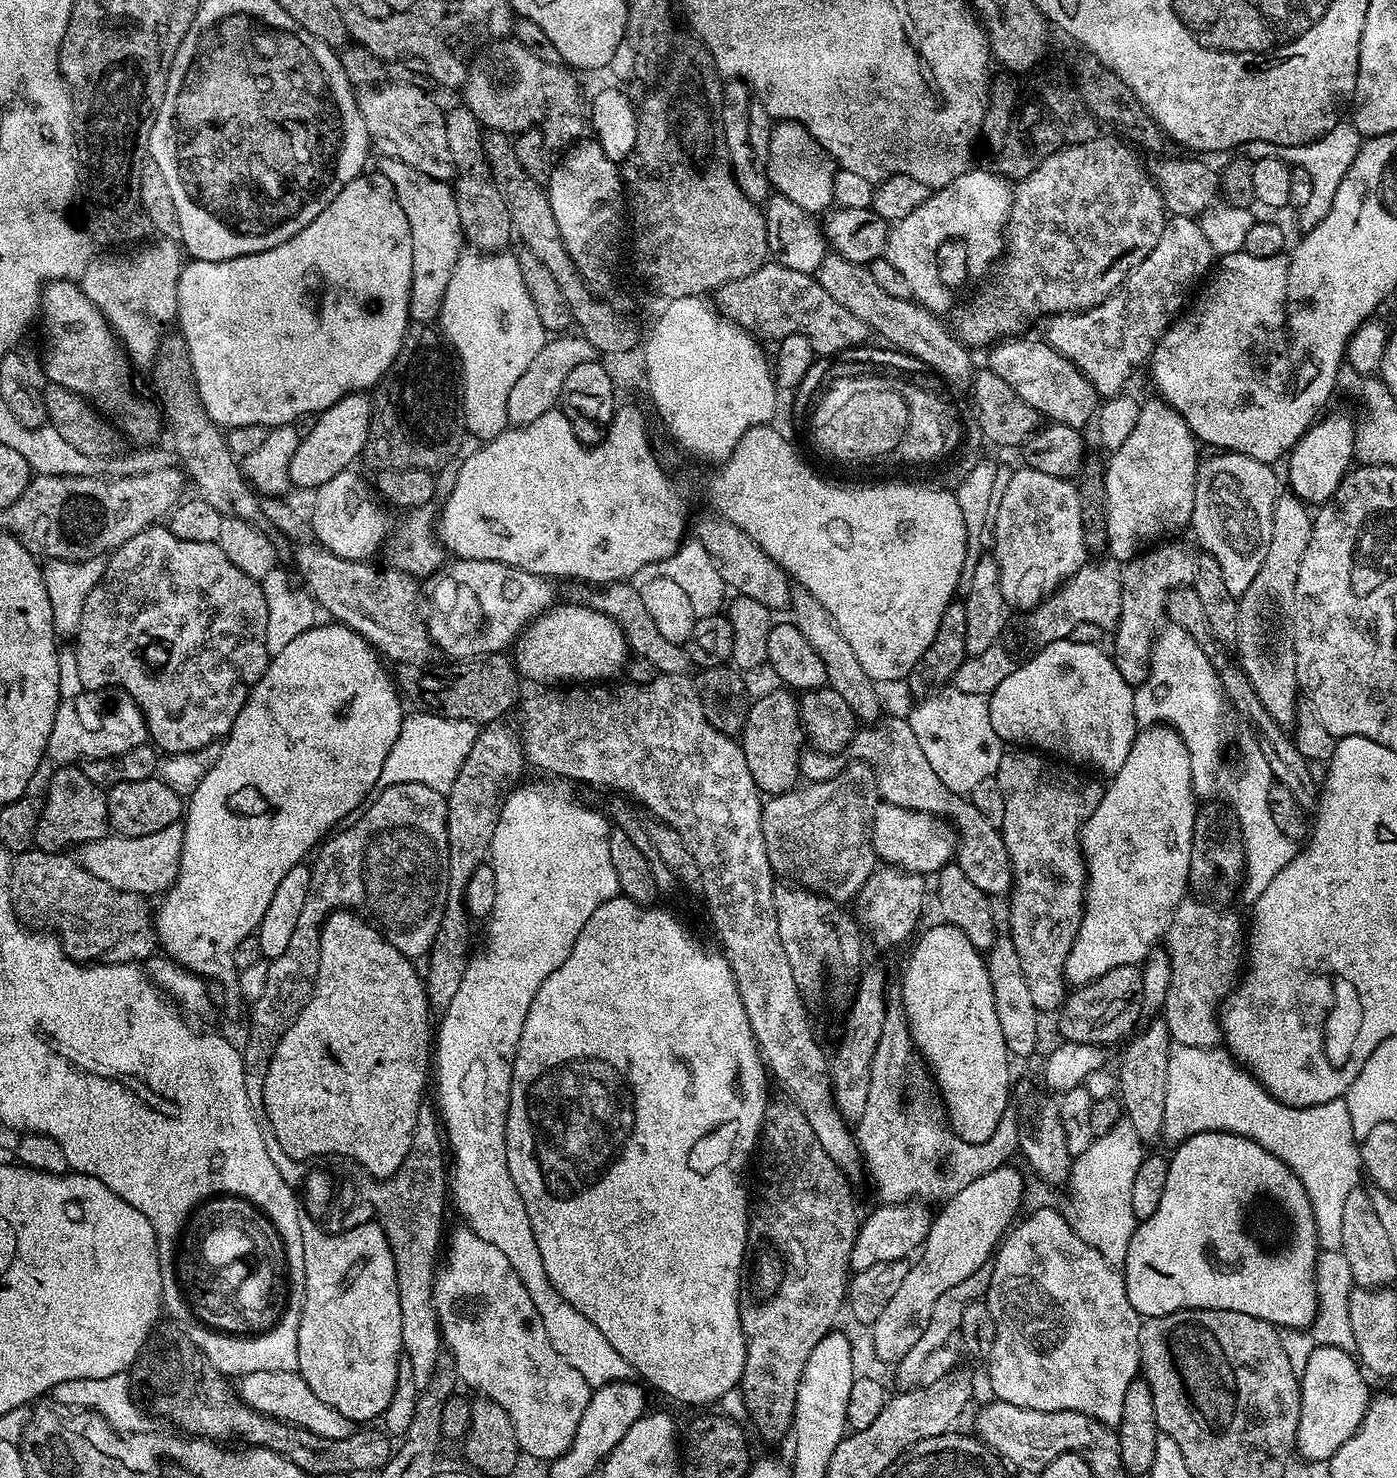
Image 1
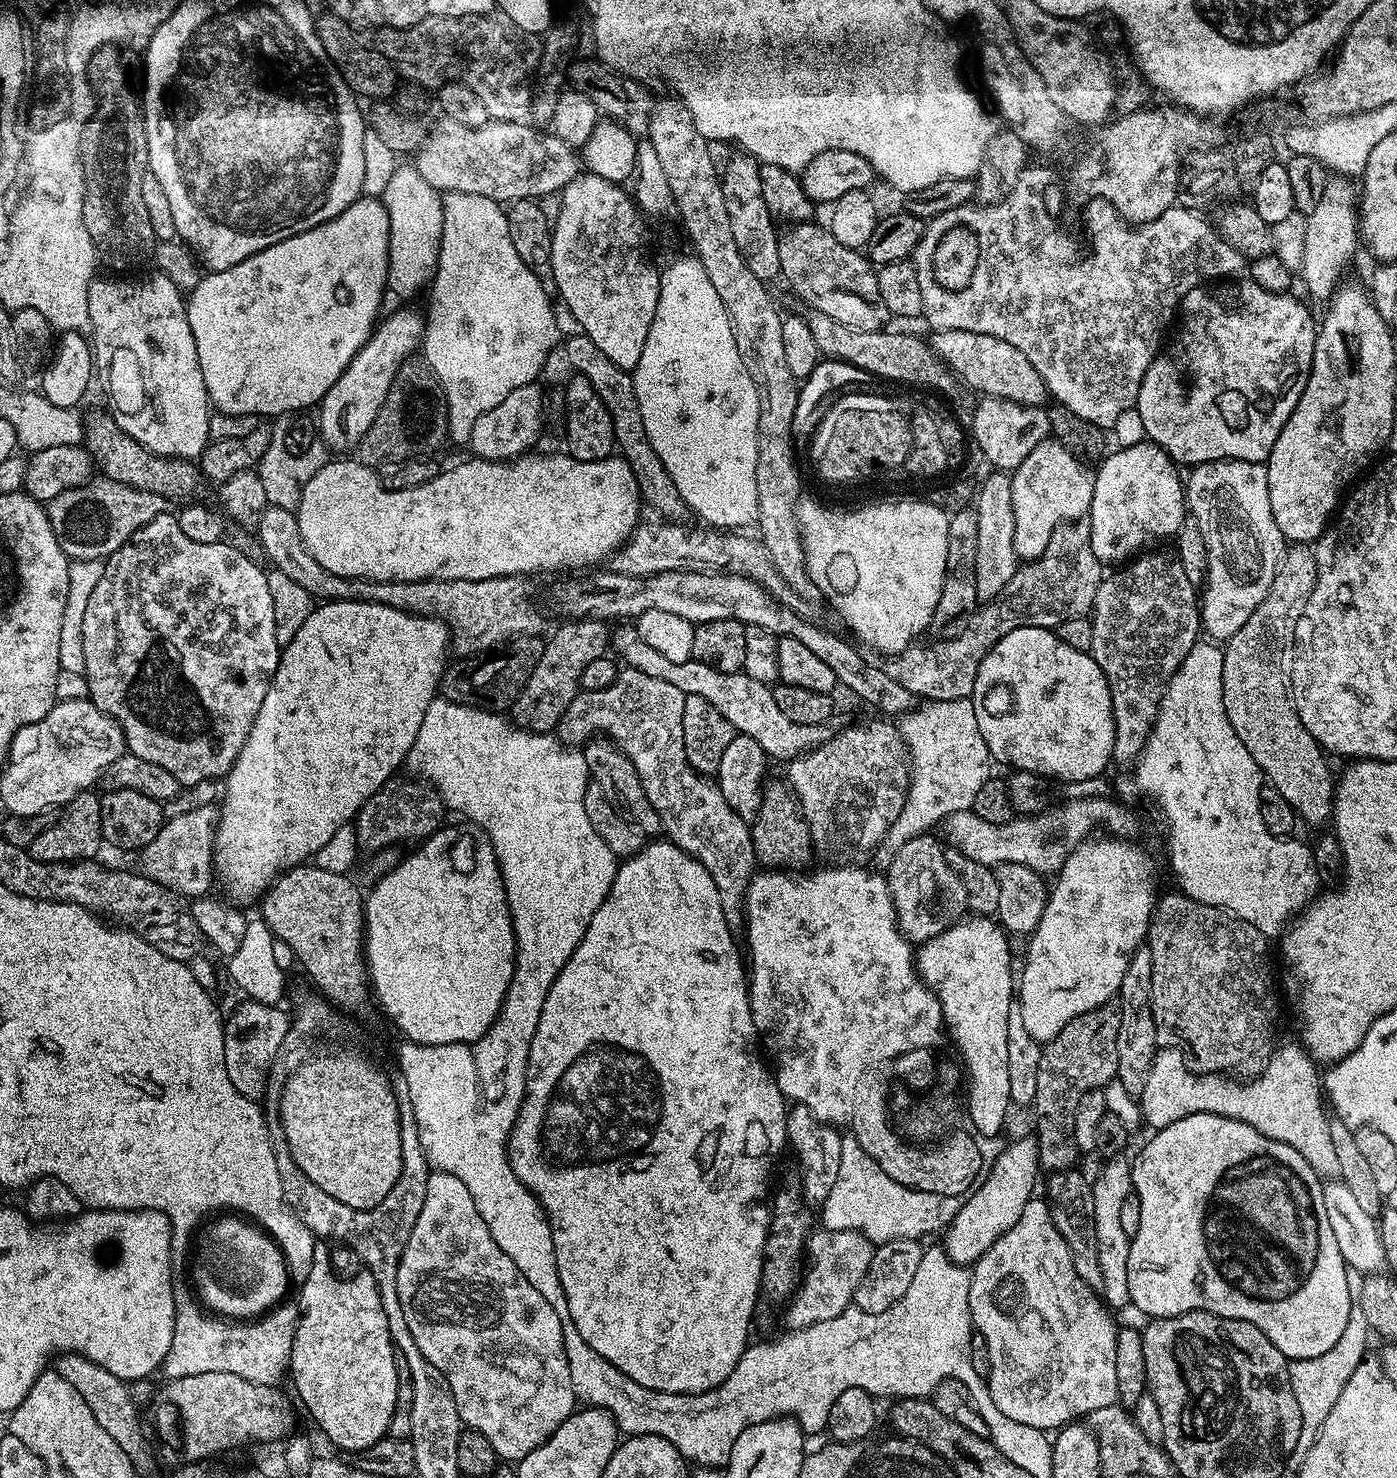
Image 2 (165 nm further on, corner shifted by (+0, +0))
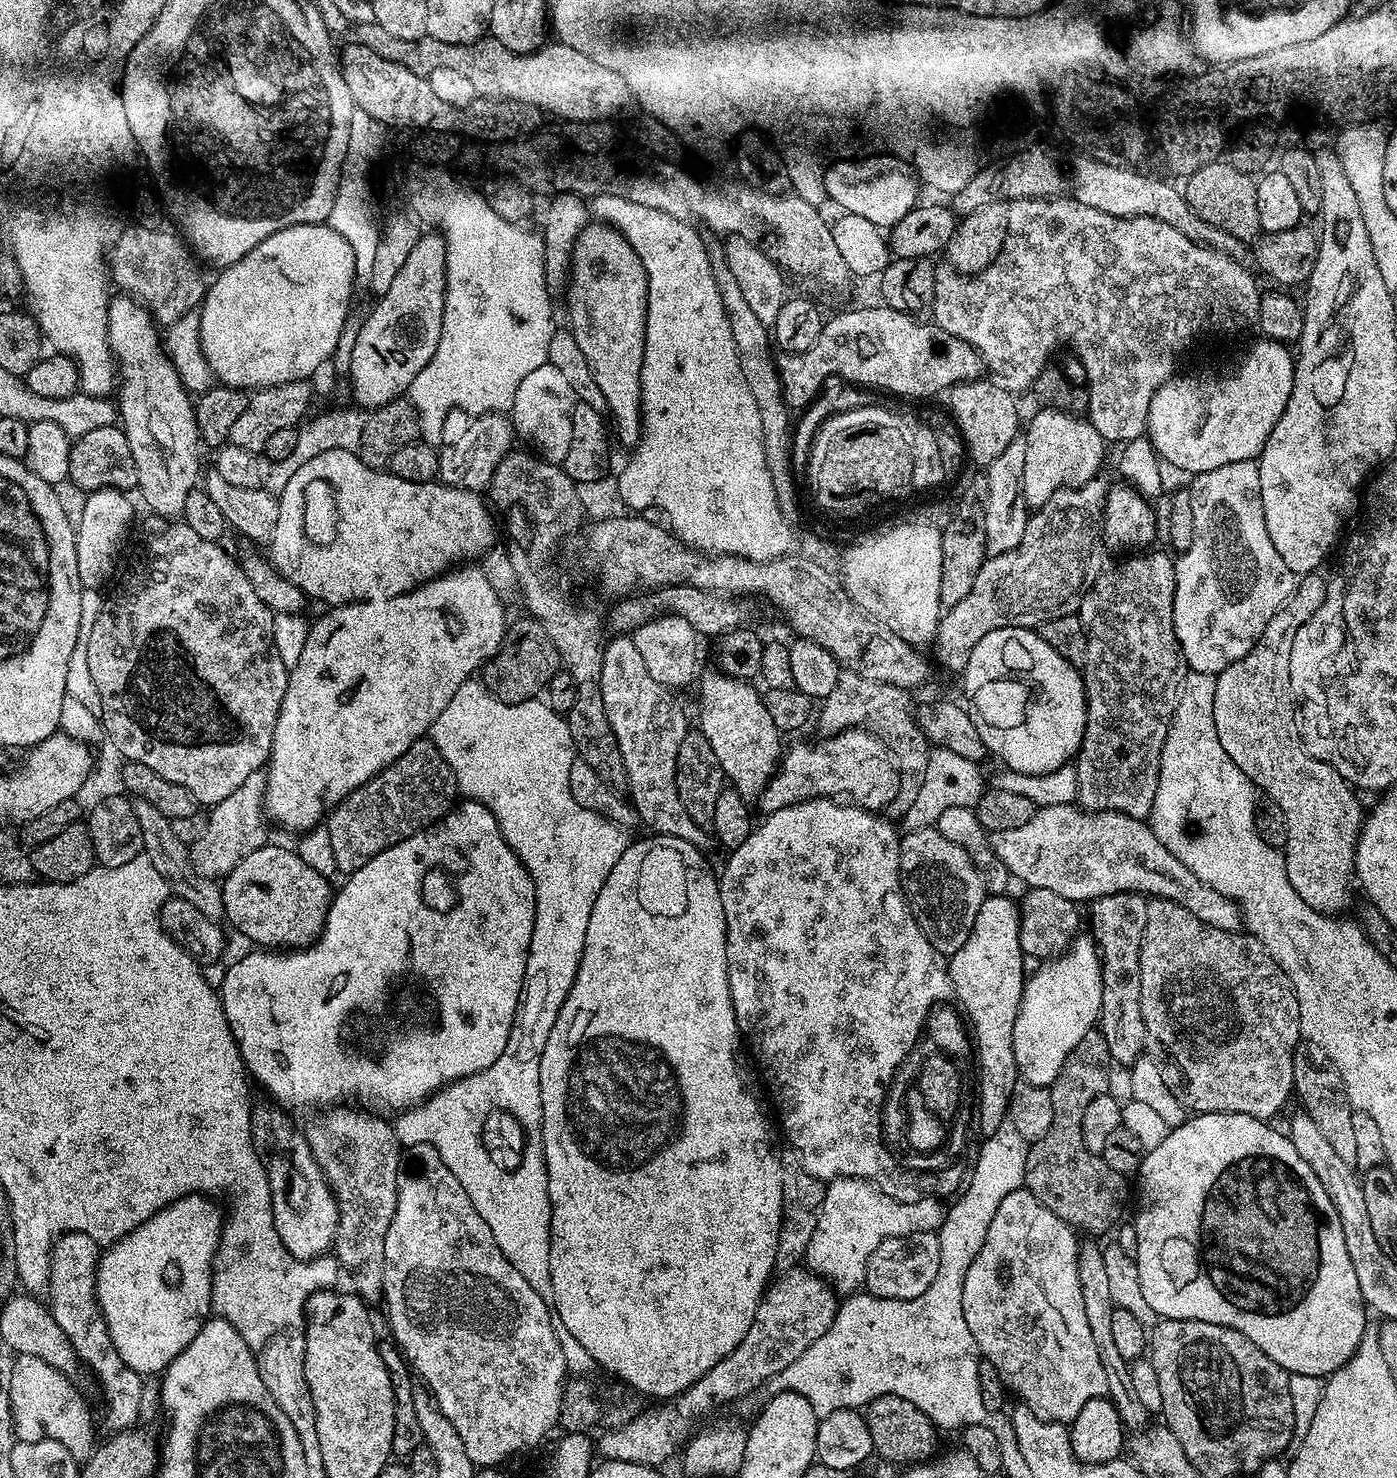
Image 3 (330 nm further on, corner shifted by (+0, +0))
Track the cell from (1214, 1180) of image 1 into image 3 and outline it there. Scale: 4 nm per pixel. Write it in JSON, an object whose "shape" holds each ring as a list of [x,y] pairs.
{"shape":[[[1201,1112],[1169,1130],[1159,1146],[1144,1153],[1138,1173],[1141,1208],[1134,1218],[1138,1282],[1142,1285],[1146,1303],[1150,1305],[1150,1310],[1156,1312],[1157,1317],[1210,1322],[1238,1330],[1238,1334],[1246,1334],[1246,1338],[1250,1338],[1258,1350],[1274,1358],[1274,1362],[1278,1362],[1278,1366],[1285,1368],[1289,1374],[1327,1378],[1347,1363],[1354,1350],[1358,1350],[1358,1342],[1362,1342],[1364,1329],[1370,1324],[1369,1313],[1362,1298],[1362,1290],[1358,1290],[1358,1278],[1354,1274],[1354,1265],[1350,1263],[1350,1254],[1346,1254],[1346,1237],[1342,1234],[1342,1222],[1338,1222],[1338,1210],[1334,1210],[1334,1202],[1330,1202],[1326,1190],[1322,1190],[1322,1182],[1314,1178],[1314,1170],[1306,1166],[1305,1160],[1298,1155],[1298,1150],[1294,1150],[1287,1135],[1272,1126],[1271,1123],[1246,1114]]]}

